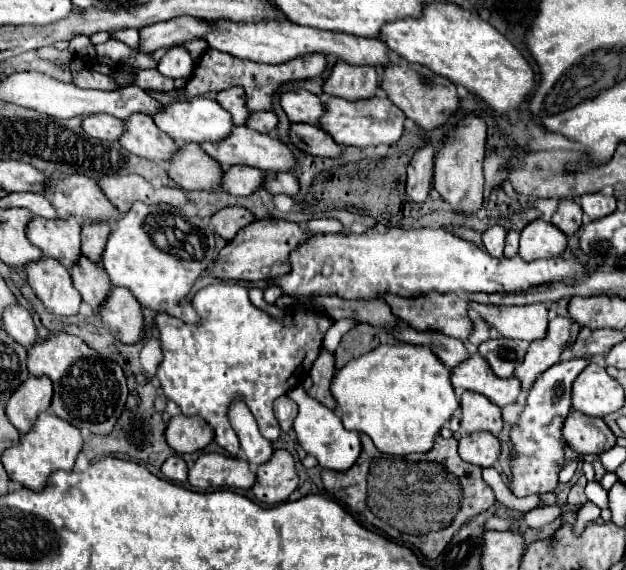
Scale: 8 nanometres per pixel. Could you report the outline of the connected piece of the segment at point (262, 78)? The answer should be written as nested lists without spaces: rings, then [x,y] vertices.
[[[206,49],[202,57],[198,59],[198,63],[194,65],[194,71],[188,77],[188,83],[182,91],[186,97],[198,97],[198,95],[208,95],[208,93],[220,93],[234,85],[242,85],[246,91],[246,105],[250,111],[270,111],[274,103],[274,93],[278,91],[280,85],[290,83],[290,81],[320,77],[326,71],[326,67],[328,67],[328,61],[320,53],[296,57],[282,65],[266,65],[266,63],[256,63],[250,59],[232,57],[230,53],[222,53],[216,49]]]

